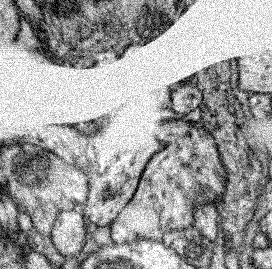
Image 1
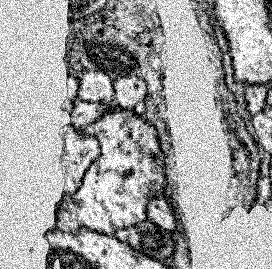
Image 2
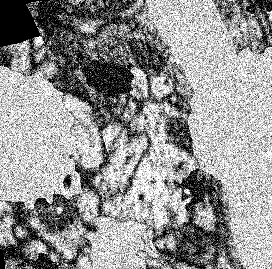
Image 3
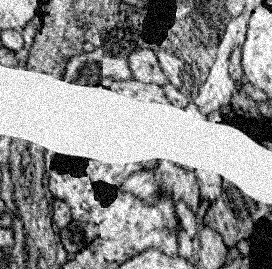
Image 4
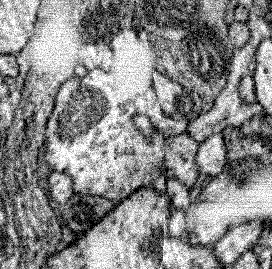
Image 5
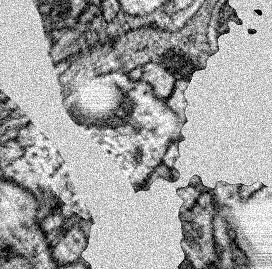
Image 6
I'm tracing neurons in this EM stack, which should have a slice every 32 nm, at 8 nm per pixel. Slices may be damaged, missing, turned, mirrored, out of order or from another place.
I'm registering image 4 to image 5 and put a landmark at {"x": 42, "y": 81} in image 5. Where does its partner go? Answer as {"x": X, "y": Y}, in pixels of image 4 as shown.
{"x": 47, "y": 54}

